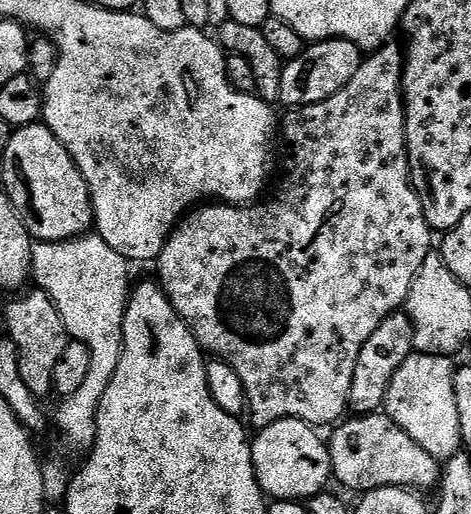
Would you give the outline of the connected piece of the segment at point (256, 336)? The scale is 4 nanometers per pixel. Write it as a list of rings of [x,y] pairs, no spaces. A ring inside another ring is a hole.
[[[395,41],[388,42],[364,58],[353,81],[349,81],[345,89],[320,103],[288,110],[287,116],[281,119],[281,143],[287,146],[287,184],[276,193],[275,199],[268,203],[259,201],[254,205],[200,206],[176,226],[167,238],[163,252],[159,254],[157,279],[173,309],[177,309],[177,313],[186,321],[204,352],[211,354],[212,351],[215,354],[212,356],[228,363],[237,377],[241,377],[249,415],[251,411],[252,428],[262,429],[282,419],[300,419],[316,429],[338,424],[349,411],[353,373],[357,369],[357,357],[361,357],[361,349],[365,349],[365,341],[373,337],[377,325],[381,325],[385,317],[406,304],[413,289],[413,281],[421,265],[425,265],[425,257],[432,254],[433,232],[427,223],[421,197],[411,184],[411,160],[407,154],[407,112],[403,101],[404,60],[404,48],[400,44],[398,47]]]

